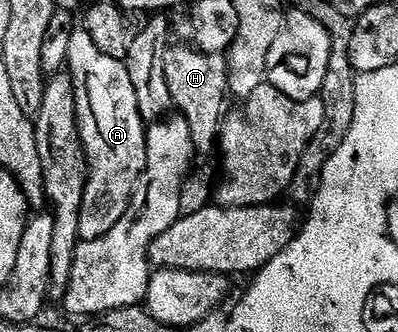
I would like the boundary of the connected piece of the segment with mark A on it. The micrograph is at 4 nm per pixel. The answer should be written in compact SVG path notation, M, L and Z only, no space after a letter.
M82 27L72 28L71 38L69 39L69 55L67 56L65 69L73 83L73 91L75 92L75 118L79 124L79 138L83 144L83 153L87 156L87 186L85 187L85 195L83 196L83 202L79 211L79 235L82 240L92 241L108 233L123 218L127 210L127 204L131 202L131 195L135 192L135 186L139 183L139 177L143 173L143 168L147 166L147 129L145 128L143 116L137 111L137 95L133 95L133 83L129 80L129 71L126 64L113 59L109 55L105 55L105 51L101 51L101 47L97 47L97 43L93 43L93 39L89 39L87 30Z

